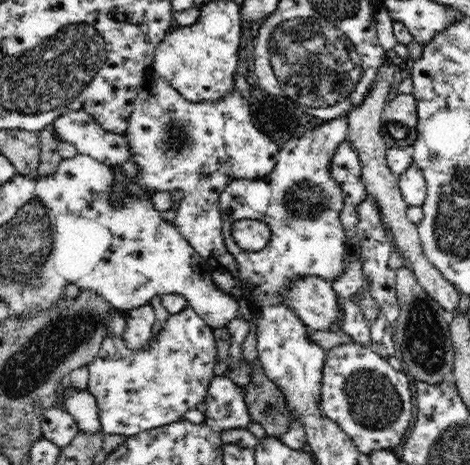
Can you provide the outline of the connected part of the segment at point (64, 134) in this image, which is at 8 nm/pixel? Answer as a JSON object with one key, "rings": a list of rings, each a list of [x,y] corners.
{"rings":[[[83,110],[63,113],[51,127],[61,141],[73,144],[81,155],[91,156],[110,167],[131,161],[124,134],[103,131],[99,122]]]}

